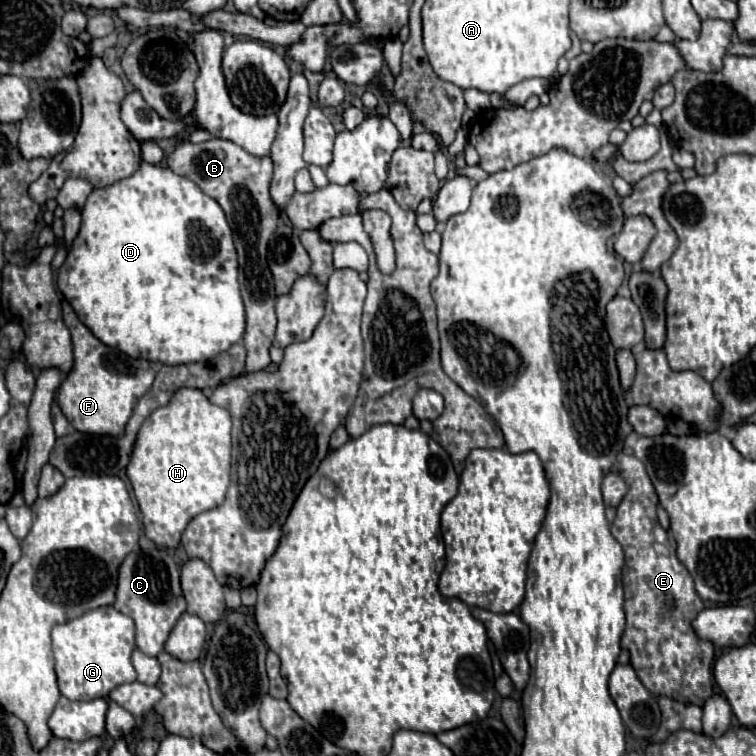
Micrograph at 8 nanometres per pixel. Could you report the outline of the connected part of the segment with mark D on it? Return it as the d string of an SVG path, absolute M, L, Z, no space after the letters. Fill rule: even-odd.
M142 162L140 168L132 176L118 180L110 186L96 188L88 196L88 200L82 208L80 232L74 238L74 244L68 252L66 262L58 270L58 282L56 284L62 292L62 296L66 298L66 302L74 308L78 318L90 328L90 332L98 340L102 340L106 346L118 348L120 352L124 352L128 356L134 356L134 358L144 358L144 360L162 362L162 364L200 362L200 360L210 360L210 358L218 356L220 352L226 352L226 348L240 342L244 336L244 324L246 322L244 322L244 302L242 302L240 284L238 284L238 256L236 256L236 248L232 242L232 230L226 222L224 210L220 208L220 204L214 198L206 196L192 180L172 172L166 166Z

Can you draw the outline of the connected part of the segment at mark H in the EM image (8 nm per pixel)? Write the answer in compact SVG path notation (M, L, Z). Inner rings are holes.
M196 388L176 390L176 394L170 398L166 406L156 408L144 420L142 428L138 430L138 438L136 438L126 474L132 482L134 496L142 512L144 534L158 546L176 548L180 544L180 536L186 524L196 514L216 508L224 502L224 496L230 484L230 450L232 450L230 428L232 428L230 414L224 408L210 404L204 392Z

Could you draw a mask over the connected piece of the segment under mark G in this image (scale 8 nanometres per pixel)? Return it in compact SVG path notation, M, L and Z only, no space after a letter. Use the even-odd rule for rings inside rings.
M112 606L94 608L82 616L56 624L52 628L52 652L56 660L56 678L62 696L72 701L107 697L120 684L134 682L130 654L134 650L134 620Z

